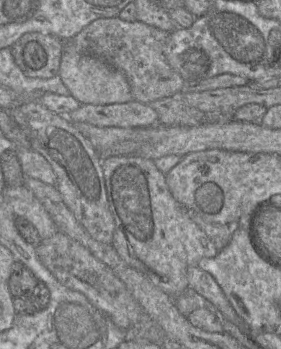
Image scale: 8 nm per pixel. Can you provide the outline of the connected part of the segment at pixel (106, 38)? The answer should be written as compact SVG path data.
M117 16L94 20L68 41L78 53L99 58L120 71L130 85L133 99L148 104L180 93L184 85L185 80L171 68L164 55L169 33L137 20L127 22Z

